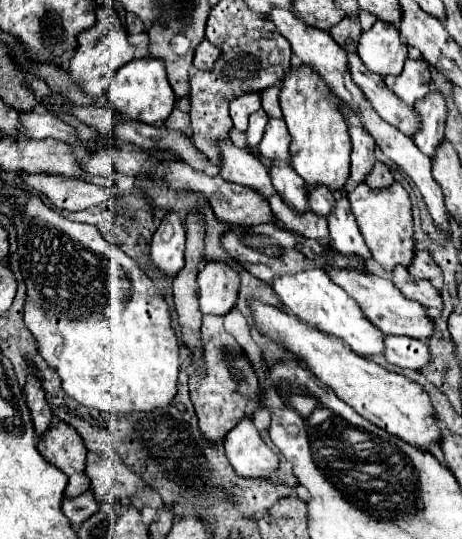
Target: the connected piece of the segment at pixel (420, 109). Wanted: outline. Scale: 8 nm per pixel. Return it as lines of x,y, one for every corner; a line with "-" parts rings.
429,93
421,103
415,103
415,113
421,119
421,127
413,133
413,143
423,151
427,157
435,157
441,141
443,141
443,127
445,127
445,101
441,93

